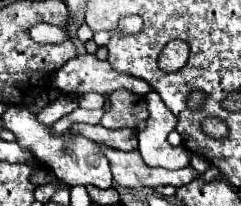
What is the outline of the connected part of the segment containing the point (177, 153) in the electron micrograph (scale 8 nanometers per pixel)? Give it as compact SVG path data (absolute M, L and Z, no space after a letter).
M156 91L146 95L148 105L148 125L138 133L140 155L150 167L166 167L166 169L182 169L190 165L190 153L184 147L168 145L166 137L176 129L178 117L162 103Z

